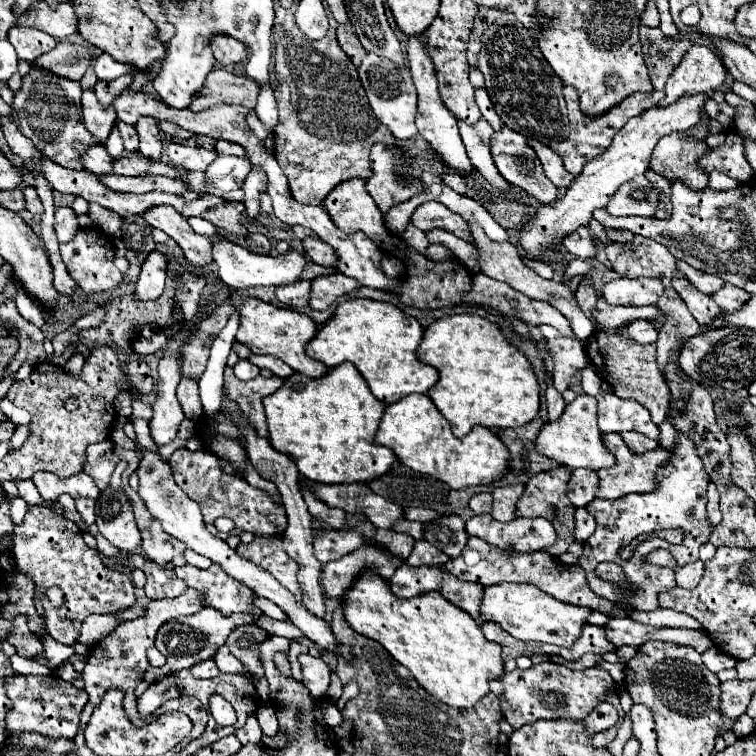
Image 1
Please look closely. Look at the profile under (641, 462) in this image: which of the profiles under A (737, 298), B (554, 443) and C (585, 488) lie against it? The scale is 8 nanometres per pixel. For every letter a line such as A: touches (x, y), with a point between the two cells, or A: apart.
A: apart
B: touches (608, 451)
C: touches (598, 483)

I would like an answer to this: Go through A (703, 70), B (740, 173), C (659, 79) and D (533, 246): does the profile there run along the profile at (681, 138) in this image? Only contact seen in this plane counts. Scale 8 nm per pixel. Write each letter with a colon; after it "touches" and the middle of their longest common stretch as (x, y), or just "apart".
A: apart
B: touches (701, 165)
C: apart
D: touches (671, 133)

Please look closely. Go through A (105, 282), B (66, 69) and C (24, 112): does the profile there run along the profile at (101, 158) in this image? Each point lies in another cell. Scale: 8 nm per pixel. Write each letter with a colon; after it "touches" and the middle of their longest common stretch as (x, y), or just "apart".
A: apart
B: apart
C: touches (85, 152)

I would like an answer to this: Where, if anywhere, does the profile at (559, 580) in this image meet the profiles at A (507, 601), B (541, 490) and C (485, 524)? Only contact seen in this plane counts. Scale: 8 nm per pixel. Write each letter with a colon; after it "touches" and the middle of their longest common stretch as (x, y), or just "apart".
A: touches (542, 591)
B: touches (551, 554)
C: touches (487, 541)

